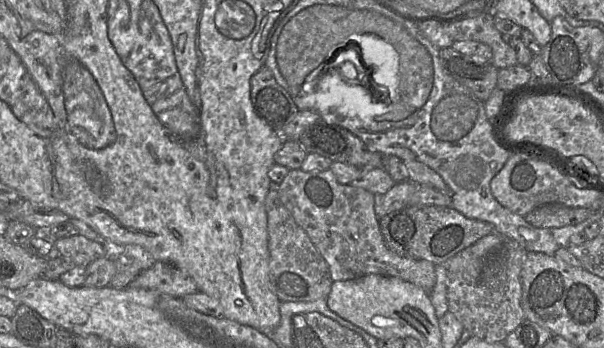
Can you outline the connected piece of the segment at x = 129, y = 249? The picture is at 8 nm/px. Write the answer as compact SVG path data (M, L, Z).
M106 244L106 251L116 265L116 273L108 286L116 289L128 286L131 281L156 262L153 256L139 245Z

